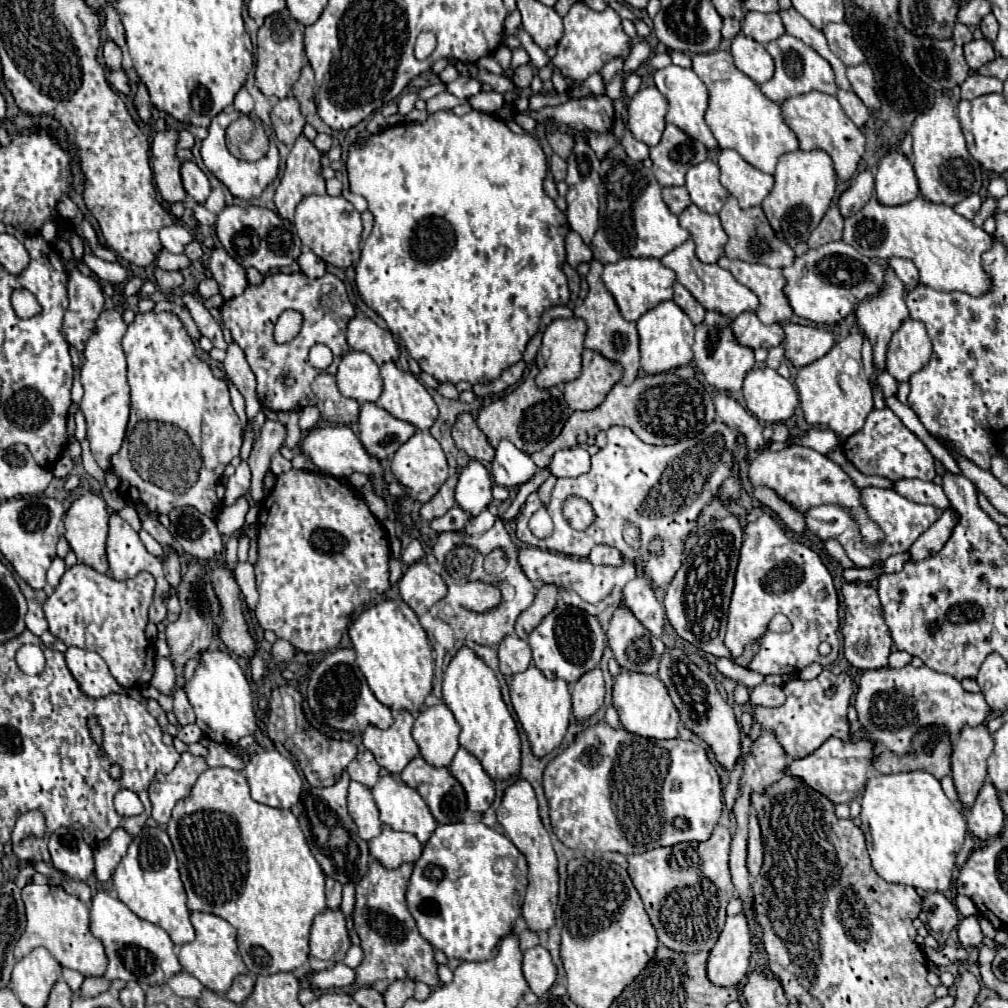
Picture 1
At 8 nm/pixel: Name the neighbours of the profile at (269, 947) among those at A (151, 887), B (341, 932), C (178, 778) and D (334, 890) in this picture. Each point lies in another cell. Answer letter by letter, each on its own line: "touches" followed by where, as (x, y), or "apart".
A: touches (178, 869)
B: touches (309, 934)
C: touches (185, 797)
D: touches (324, 891)

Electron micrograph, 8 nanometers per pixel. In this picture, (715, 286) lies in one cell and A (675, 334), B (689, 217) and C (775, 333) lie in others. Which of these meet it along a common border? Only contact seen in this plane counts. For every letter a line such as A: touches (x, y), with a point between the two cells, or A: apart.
A: apart
B: touches (697, 256)
C: touches (744, 312)

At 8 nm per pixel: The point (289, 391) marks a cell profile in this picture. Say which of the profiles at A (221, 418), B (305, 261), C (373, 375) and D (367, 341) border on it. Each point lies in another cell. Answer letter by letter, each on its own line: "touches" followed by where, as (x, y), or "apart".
A: apart
B: touches (312, 278)
C: touches (340, 360)
D: touches (345, 332)

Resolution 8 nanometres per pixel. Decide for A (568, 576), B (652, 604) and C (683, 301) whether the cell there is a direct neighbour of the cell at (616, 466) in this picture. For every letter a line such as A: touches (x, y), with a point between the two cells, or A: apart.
A: touches (553, 551)
B: touches (650, 580)
C: apart

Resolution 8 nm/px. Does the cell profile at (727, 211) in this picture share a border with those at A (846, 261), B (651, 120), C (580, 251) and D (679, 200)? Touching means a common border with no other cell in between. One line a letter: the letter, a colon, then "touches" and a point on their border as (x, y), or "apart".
A: touches (790, 264)
B: apart
C: apart
D: apart

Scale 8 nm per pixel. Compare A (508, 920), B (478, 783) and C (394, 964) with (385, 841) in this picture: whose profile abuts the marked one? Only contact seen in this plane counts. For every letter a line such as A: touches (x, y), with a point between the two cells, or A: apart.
A: touches (420, 854)
B: apart
C: touches (390, 868)

